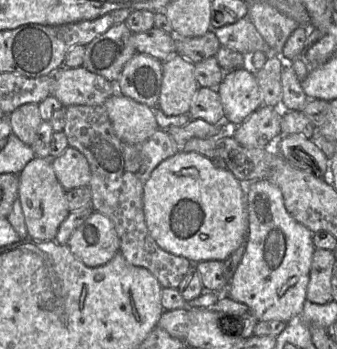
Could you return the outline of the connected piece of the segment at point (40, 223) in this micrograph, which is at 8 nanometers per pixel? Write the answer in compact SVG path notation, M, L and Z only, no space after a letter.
M36 156L20 172L18 198L30 239L41 242L55 239L60 225L70 213L66 192L56 177L51 159Z

